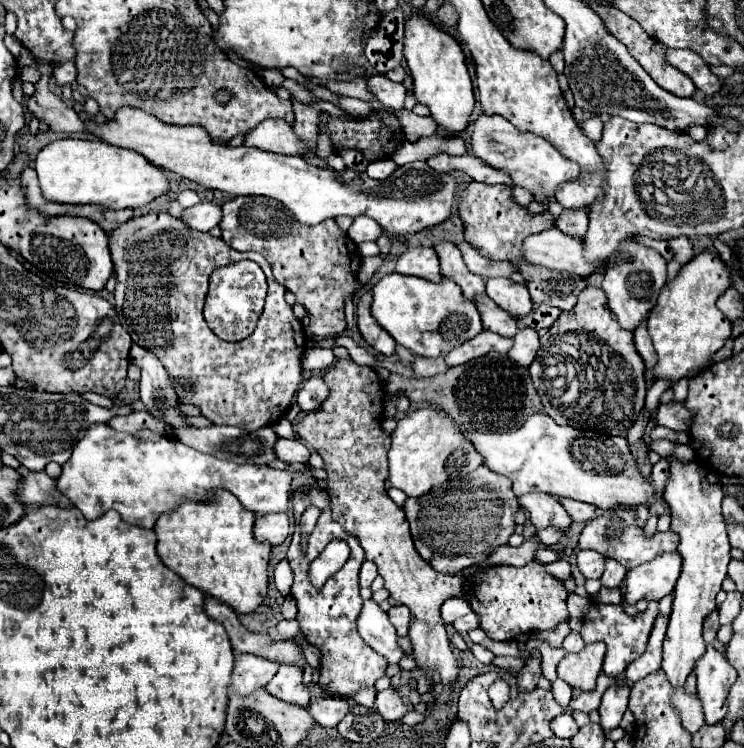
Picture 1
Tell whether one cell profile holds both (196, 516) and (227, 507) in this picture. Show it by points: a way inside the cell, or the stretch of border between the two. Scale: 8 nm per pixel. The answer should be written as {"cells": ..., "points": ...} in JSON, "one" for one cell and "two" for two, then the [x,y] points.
{"cells":"one","points":[[211,510]]}

